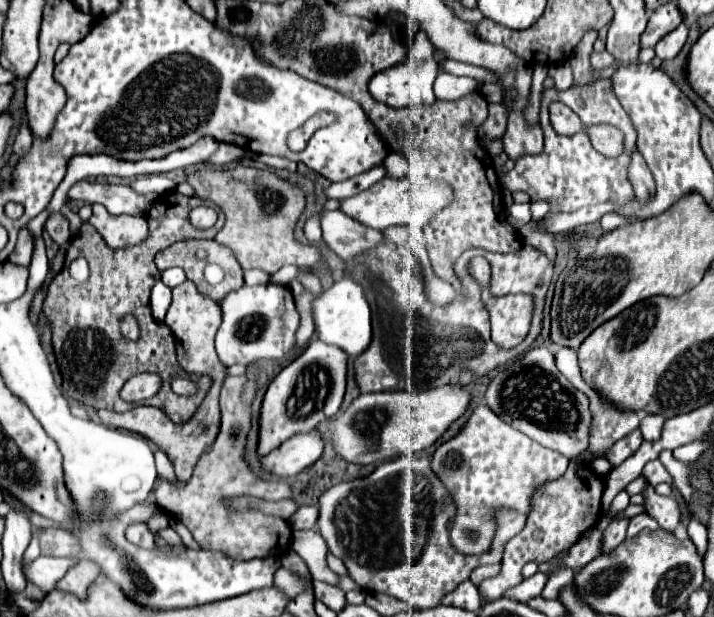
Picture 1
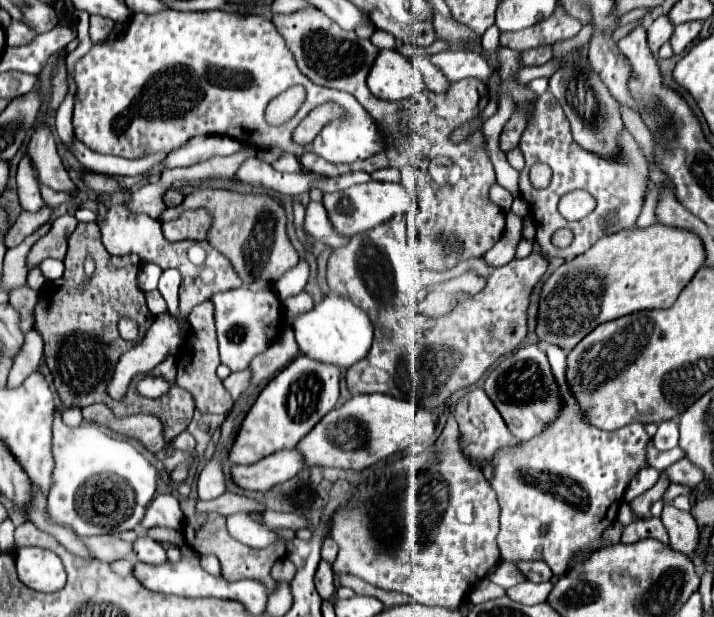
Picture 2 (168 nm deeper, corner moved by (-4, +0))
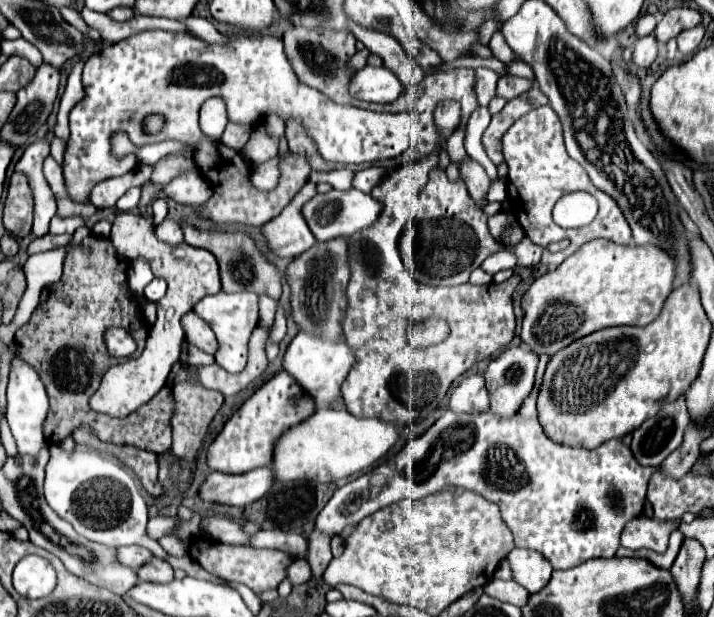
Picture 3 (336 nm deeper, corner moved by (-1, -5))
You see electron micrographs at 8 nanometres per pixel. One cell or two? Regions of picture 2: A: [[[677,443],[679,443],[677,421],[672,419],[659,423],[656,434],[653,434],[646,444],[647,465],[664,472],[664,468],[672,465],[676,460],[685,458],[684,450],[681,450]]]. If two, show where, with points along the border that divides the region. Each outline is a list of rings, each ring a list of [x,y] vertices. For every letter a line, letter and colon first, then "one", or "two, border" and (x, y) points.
A: two, border (651, 439), (659, 451), (666, 451), (676, 446)

